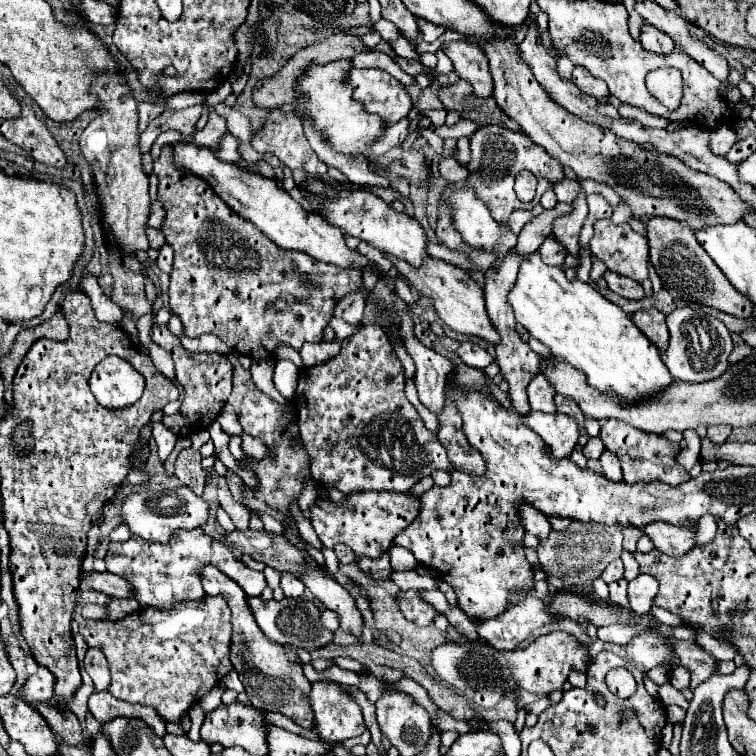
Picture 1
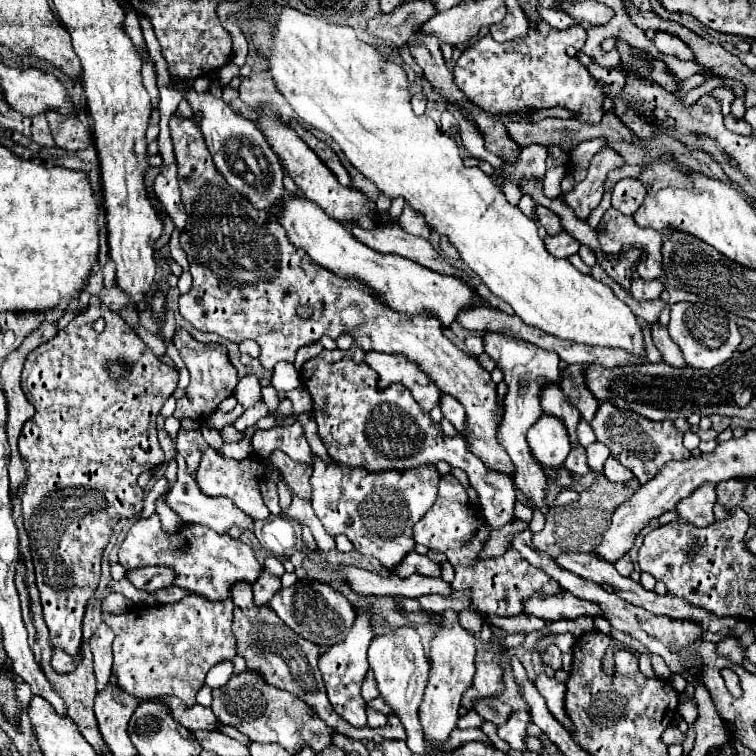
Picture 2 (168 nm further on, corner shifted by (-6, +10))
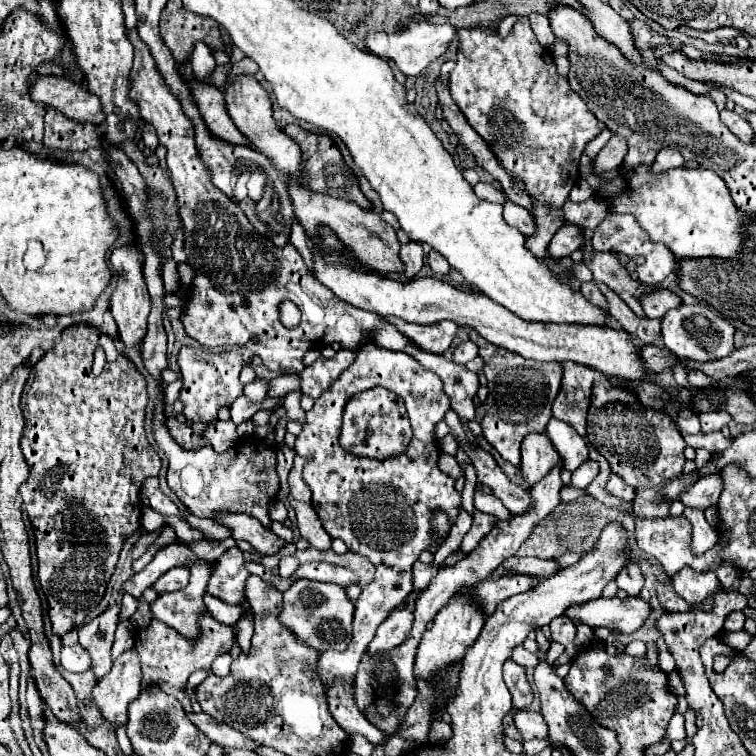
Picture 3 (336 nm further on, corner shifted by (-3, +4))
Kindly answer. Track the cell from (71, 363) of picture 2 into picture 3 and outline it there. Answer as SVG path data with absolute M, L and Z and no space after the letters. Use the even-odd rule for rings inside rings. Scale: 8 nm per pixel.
M77 323L77 325L71 325L67 327L61 337L57 339L57 343L53 345L53 349L49 349L31 369L31 377L29 377L29 391L27 395L23 395L23 415L25 415L25 433L23 433L23 439L21 439L21 451L25 455L25 461L29 465L29 479L19 487L19 495L23 497L23 509L27 511L29 515L29 521L31 521L31 527L33 527L33 535L35 535L35 547L37 547L37 559L39 559L39 581L47 581L47 605L49 605L49 611L57 611L57 623L63 623L63 635L73 631L75 627L79 627L83 623L83 619L87 617L89 611L93 611L103 593L105 593L105 587L107 587L107 581L115 569L115 563L117 563L117 557L119 557L119 551L121 551L121 545L125 541L127 535L135 533L139 527L141 527L141 507L139 507L139 489L141 489L141 483L151 477L151 475L159 475L161 471L161 459L159 455L155 453L155 449L151 447L149 439L147 439L147 433L145 433L145 409L149 405L149 395L147 395L147 381L145 377L137 371L135 363L119 353L111 341L109 335L103 335L101 329L97 327L91 327L87 323ZM97 345L101 345L105 349L105 355L107 355L107 363L105 363L105 369L101 375L93 375L91 367L93 367L93 353L97 349Z

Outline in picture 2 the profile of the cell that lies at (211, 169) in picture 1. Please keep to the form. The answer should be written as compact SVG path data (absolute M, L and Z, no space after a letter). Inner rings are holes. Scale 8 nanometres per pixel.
M286 197L282 203L282 215L278 217L282 227L288 233L288 239L298 247L308 253L308 257L334 273L336 277L346 277L346 279L356 279L362 281L374 297L378 297L384 305L398 313L406 315L432 315L438 317L442 323L450 325L454 317L462 309L478 307L478 305L488 305L478 291L474 291L468 283L464 283L458 277L452 275L442 275L436 271L430 271L414 261L408 261L398 255L384 255L378 253L360 241L354 241L354 235L336 219L326 215L318 205L314 205L308 199L302 197Z

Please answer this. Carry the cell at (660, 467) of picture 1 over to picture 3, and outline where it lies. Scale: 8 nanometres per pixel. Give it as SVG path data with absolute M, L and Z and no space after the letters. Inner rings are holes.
M603 379L593 385L587 439L609 461L611 471L635 489L657 487L683 471L685 441L675 429L675 423L667 415L659 415L659 411L643 411L633 395L619 391L619 387L607 387Z

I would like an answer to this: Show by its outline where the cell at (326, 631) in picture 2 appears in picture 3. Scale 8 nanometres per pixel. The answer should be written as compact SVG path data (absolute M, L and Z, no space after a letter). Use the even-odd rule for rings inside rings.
M301 579L293 583L283 593L283 609L279 613L279 621L287 627L299 643L317 649L337 649L345 651L351 641L351 623L353 623L353 603L347 597L345 589L335 583L321 583L321 581L307 581Z

